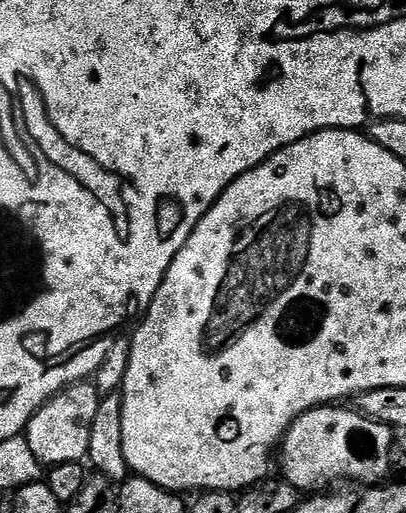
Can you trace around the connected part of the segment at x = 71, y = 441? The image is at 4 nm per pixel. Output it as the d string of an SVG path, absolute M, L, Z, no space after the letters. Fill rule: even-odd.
M80 382L52 396L25 429L29 450L44 466L56 464L78 464L87 460L89 434L93 430L93 418L100 402L98 388L91 382Z

